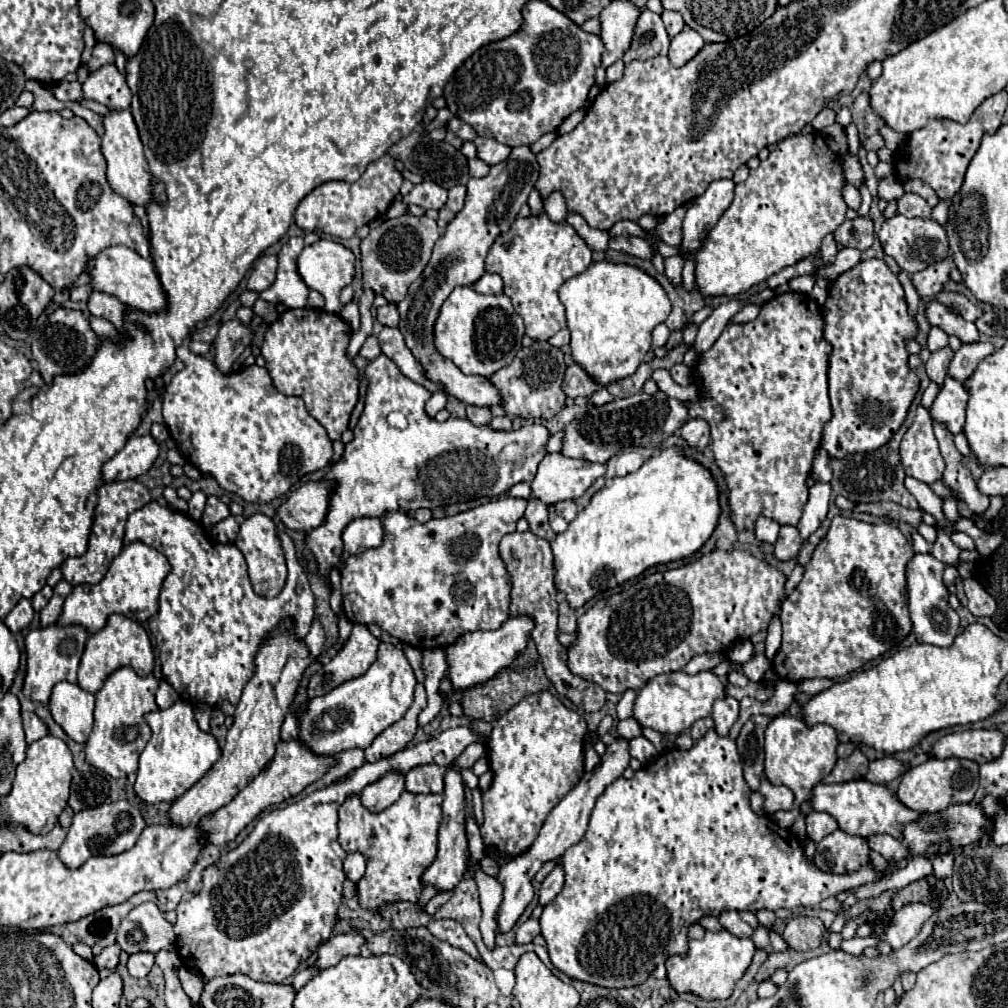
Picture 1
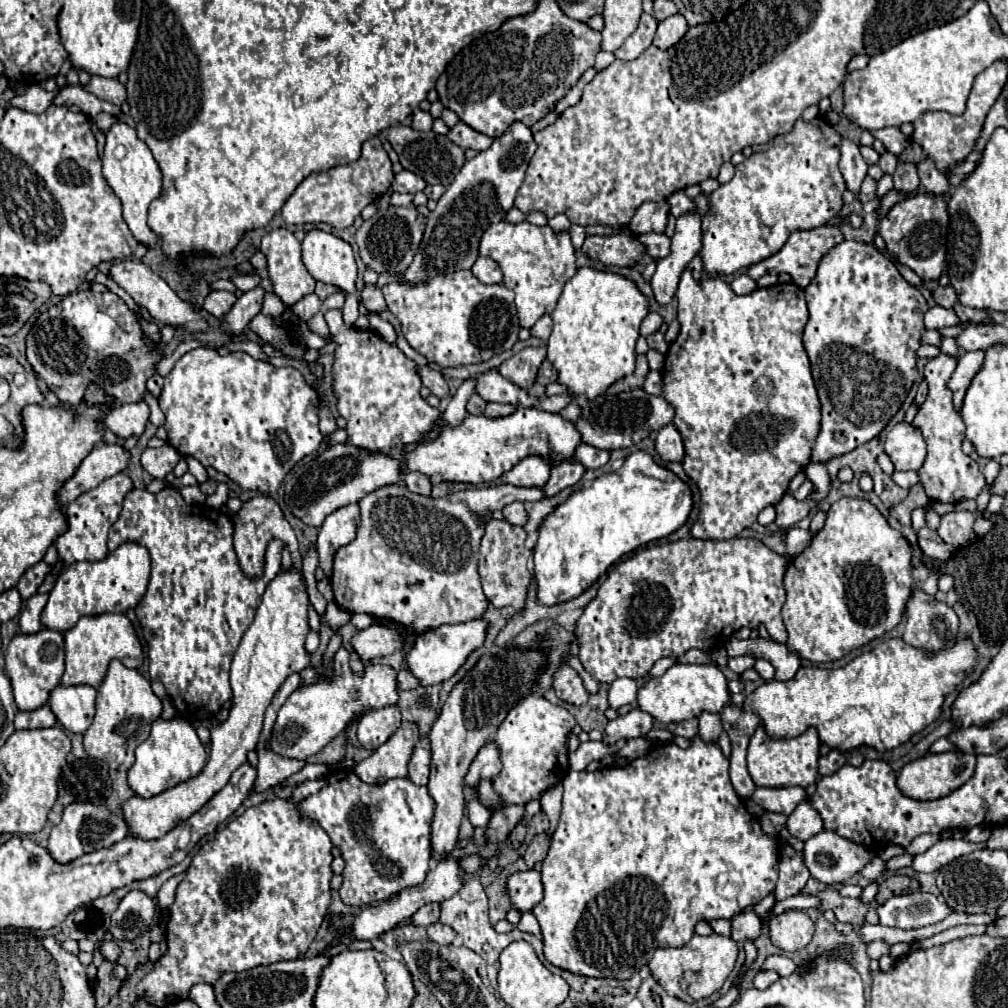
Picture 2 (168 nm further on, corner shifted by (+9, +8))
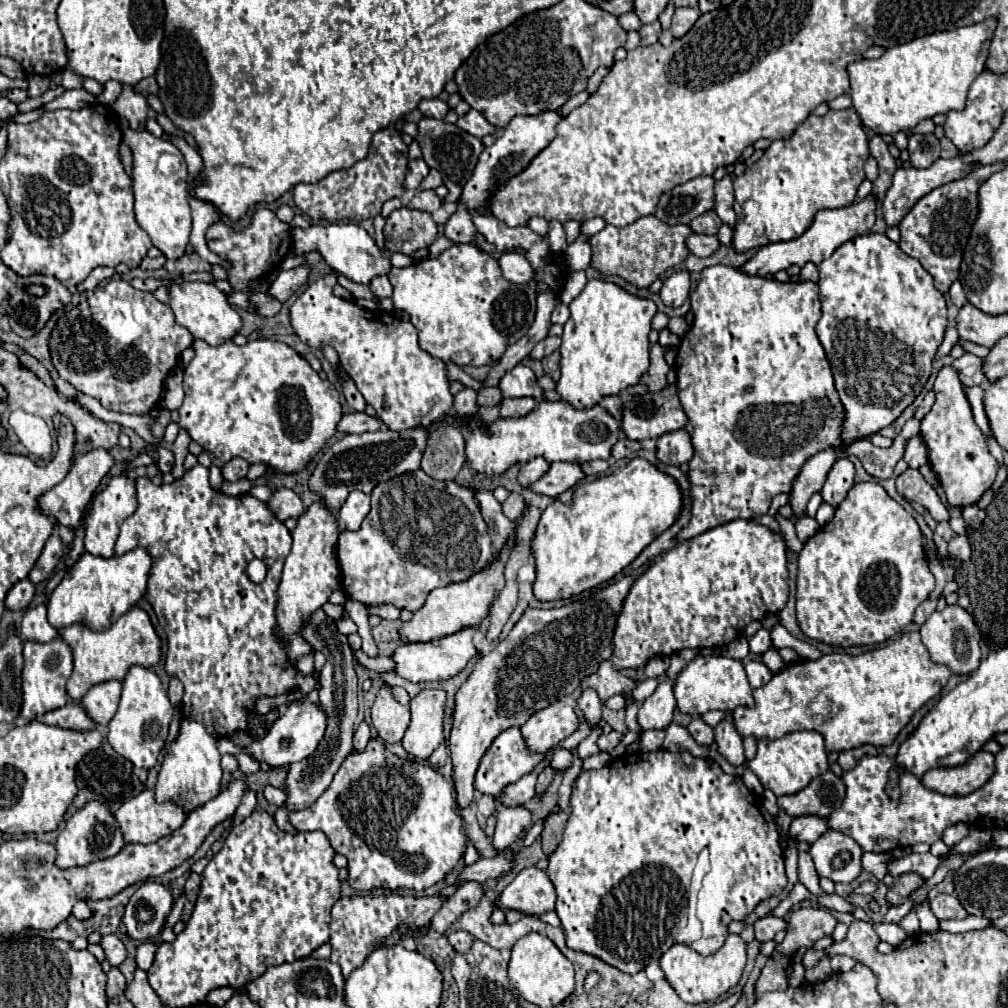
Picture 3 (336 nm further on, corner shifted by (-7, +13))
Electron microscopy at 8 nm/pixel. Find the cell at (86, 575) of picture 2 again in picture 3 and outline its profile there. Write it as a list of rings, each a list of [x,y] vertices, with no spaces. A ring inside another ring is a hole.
[[[136,547],[124,555],[110,559],[84,553],[78,563],[64,575],[60,585],[48,599],[48,621],[52,627],[68,627],[76,621],[88,621],[92,629],[108,629],[120,615],[132,609],[148,589],[152,557],[144,547]]]

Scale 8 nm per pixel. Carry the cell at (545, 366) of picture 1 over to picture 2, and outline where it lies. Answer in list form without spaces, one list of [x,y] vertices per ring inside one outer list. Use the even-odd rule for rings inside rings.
[[[530,346],[530,348],[520,350],[512,358],[508,358],[506,362],[502,362],[498,372],[504,378],[518,384],[520,388],[528,390],[528,386],[536,380],[536,372],[538,372],[544,358],[546,358],[546,348],[544,346],[538,346],[538,348]]]

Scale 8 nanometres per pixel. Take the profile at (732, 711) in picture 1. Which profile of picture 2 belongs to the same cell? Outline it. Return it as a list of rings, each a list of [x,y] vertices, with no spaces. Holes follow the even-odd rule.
[[[702,712],[698,718],[698,734],[704,742],[718,742],[720,734],[722,734],[722,722],[720,722],[720,714],[710,714],[710,712]]]

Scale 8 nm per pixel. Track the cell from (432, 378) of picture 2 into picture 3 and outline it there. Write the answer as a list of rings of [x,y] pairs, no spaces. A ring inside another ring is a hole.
[[[464,387],[456,397],[454,397],[454,411],[456,415],[474,415],[476,413],[476,391],[470,387]]]

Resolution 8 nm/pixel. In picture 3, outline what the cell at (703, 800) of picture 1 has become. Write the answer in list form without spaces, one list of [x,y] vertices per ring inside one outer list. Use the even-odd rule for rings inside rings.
[[[652,751],[652,753],[626,753],[612,763],[608,763],[600,771],[582,771],[574,783],[572,799],[570,799],[570,819],[564,829],[564,839],[560,847],[552,853],[550,865],[546,869],[548,877],[556,887],[556,913],[562,921],[562,929],[566,935],[566,945],[574,951],[588,953],[592,957],[602,959],[604,963],[624,971],[624,973],[638,973],[642,971],[650,959],[660,959],[674,943],[690,945],[700,955],[712,955],[724,943],[728,935],[728,923],[740,921],[748,915],[760,901],[782,893],[786,887],[786,873],[784,873],[784,853],[780,845],[780,835],[768,811],[762,809],[762,799],[748,791],[740,777],[728,775],[716,761],[694,757],[692,753],[670,753],[670,751]],[[692,874],[701,877],[702,888],[692,888]]]

